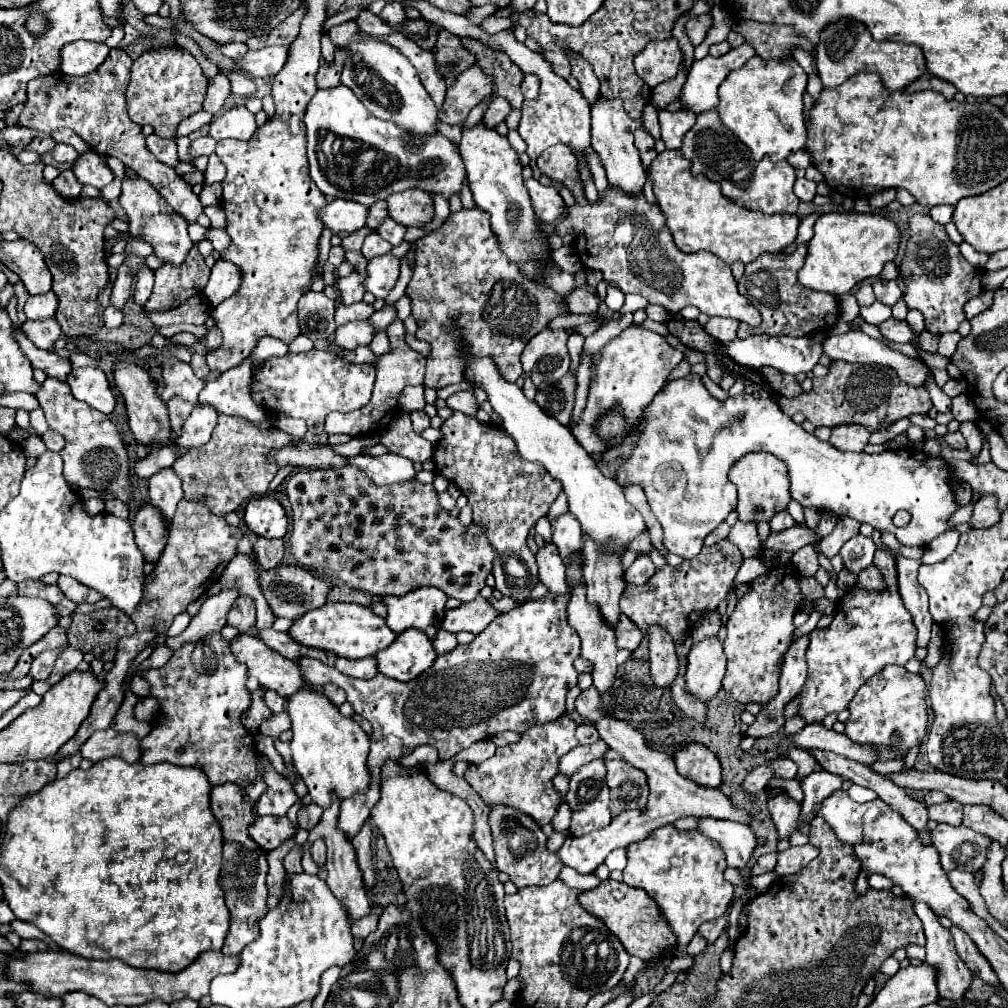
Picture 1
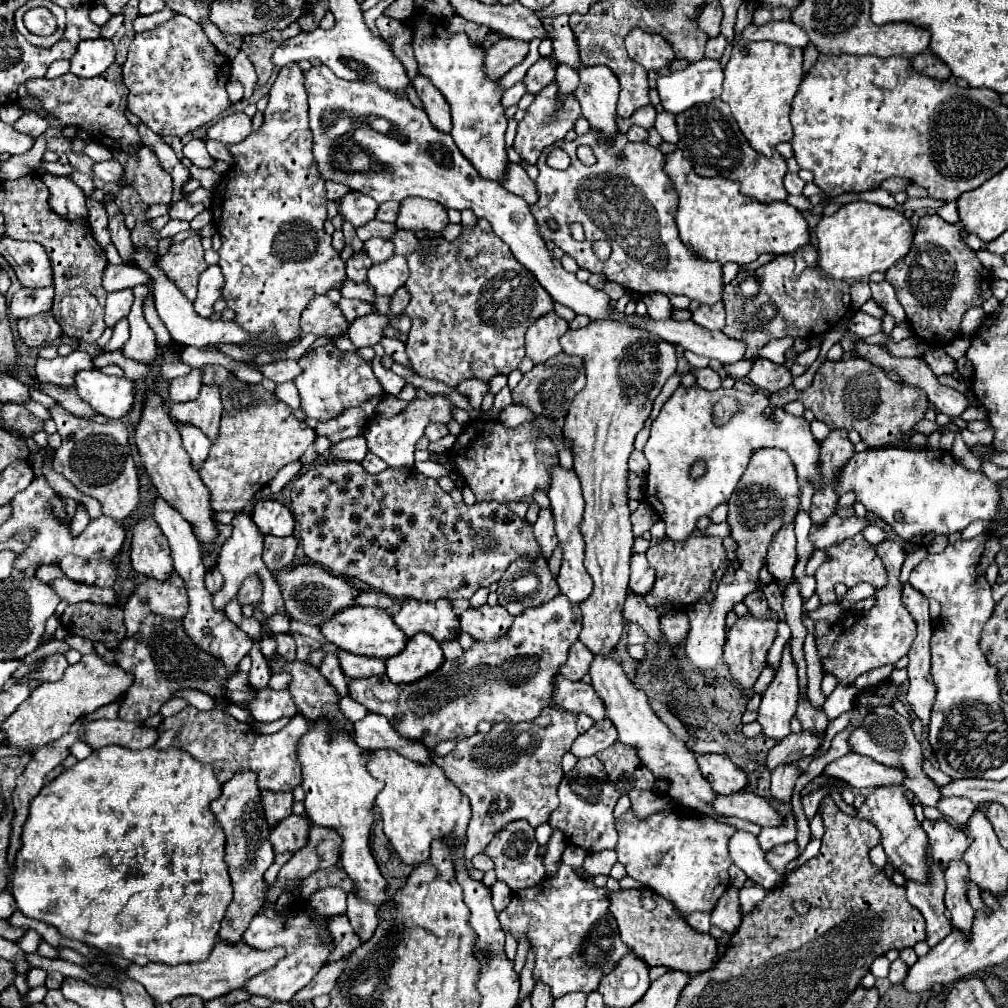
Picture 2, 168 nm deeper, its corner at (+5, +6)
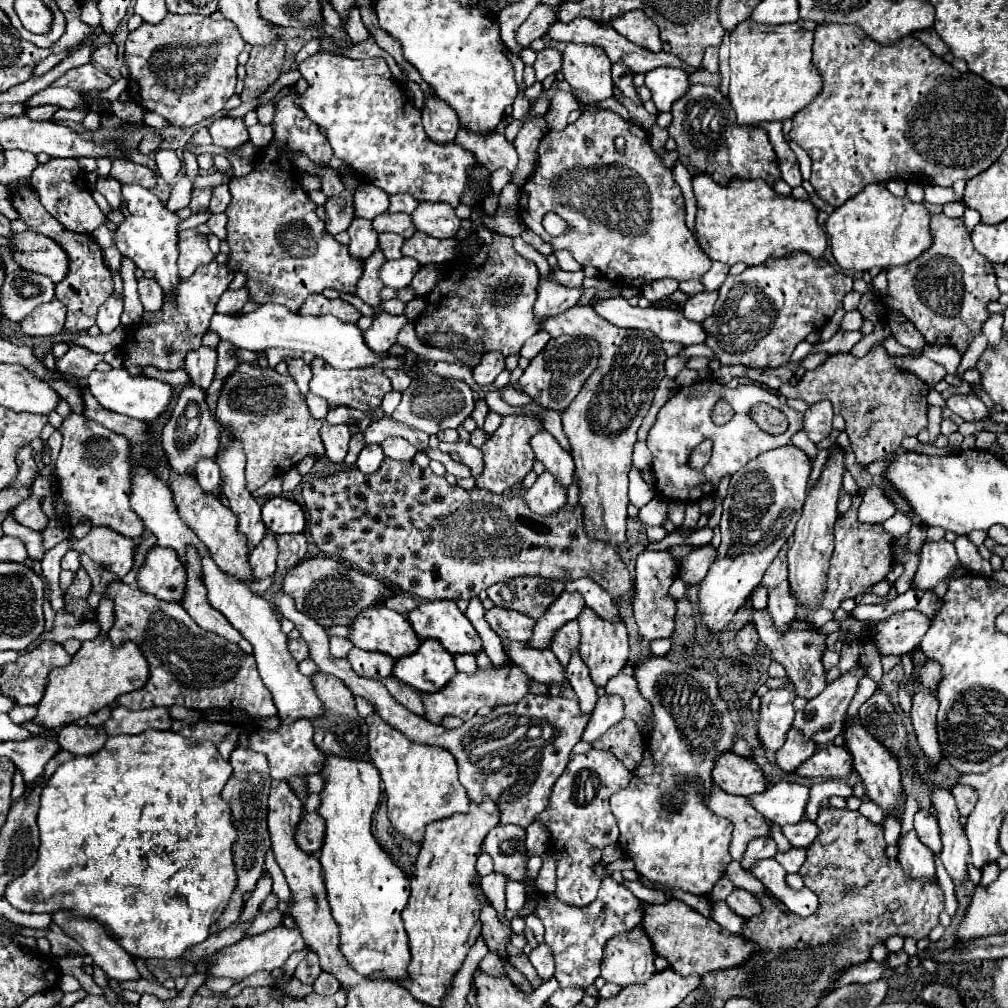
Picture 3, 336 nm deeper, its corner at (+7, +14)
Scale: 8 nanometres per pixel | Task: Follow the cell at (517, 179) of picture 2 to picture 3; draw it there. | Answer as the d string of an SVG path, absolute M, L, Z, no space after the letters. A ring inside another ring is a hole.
M461 125L455 135L455 143L461 145L465 151L471 151L479 163L483 163L489 171L497 171L501 167L509 169L511 173L517 167L517 151L513 143L505 139L503 133L473 133Z

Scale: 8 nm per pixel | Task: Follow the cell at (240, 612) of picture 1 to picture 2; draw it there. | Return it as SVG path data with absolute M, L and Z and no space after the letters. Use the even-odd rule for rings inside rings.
M247 577L237 593L239 605L257 605L261 601L261 583L257 577Z

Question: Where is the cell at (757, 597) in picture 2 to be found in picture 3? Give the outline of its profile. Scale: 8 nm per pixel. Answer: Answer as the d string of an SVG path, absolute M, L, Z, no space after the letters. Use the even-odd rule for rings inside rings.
M753 611L753 617L755 617L755 627L757 627L757 633L759 633L759 639L771 649L773 659L779 661L787 669L787 677L793 679L797 695L801 695L805 699L813 699L815 695L819 695L827 687L825 669L823 669L823 663L821 663L821 657L823 657L823 651L825 651L825 637L819 637L819 633L811 633L811 631L775 633L775 627L771 625L769 613Z

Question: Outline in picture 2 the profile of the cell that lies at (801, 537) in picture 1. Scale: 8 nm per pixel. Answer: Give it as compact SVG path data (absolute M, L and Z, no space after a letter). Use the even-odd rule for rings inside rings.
M831 515L823 525L811 525L809 541L815 545L815 549L829 549L861 533L865 527L867 519L857 519L857 517L841 519L839 515Z

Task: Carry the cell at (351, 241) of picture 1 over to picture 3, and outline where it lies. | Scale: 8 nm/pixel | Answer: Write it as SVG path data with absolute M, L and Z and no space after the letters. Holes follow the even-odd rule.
M381 213L379 217L373 219L373 229L377 233L385 233L385 231L399 233L405 239L413 237L413 233L417 231L411 215L407 215L407 213Z

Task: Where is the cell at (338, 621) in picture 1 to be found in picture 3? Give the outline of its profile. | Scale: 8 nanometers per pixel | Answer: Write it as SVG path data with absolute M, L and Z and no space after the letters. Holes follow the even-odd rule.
M377 605L365 609L359 615L359 621L351 627L351 637L355 647L367 651L381 651L391 655L393 659L401 659L419 649L419 637L415 637L415 629L405 615L387 609L385 605Z

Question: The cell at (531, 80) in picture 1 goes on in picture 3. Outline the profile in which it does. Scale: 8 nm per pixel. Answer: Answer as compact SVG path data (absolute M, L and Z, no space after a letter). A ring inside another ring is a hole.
M545 47L543 51L537 53L537 61L533 67L535 67L537 81L543 81L545 77L549 77L561 69L561 53L557 49Z

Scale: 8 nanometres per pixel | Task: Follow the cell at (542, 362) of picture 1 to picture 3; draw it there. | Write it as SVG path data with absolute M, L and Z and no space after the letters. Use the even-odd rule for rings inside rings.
M551 273L549 277L539 277L537 285L537 301L535 301L535 319L541 323L545 315L557 315L573 307L579 297L581 289L567 289L563 287L555 275Z

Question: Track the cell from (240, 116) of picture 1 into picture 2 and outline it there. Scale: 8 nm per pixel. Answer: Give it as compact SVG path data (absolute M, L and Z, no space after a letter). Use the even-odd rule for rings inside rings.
M231 113L215 121L207 129L207 137L221 143L239 143L251 133L251 129L253 129L253 123L245 113Z

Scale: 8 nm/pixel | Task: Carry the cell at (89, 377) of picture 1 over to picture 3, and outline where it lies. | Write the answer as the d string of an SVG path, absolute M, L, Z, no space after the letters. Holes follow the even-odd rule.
M111 369L109 373L99 373L93 371L89 381L89 391L91 395L109 411L123 413L135 419L143 421L157 421L169 407L171 397L173 397L173 387L169 383L149 379L149 377L131 377L125 369Z

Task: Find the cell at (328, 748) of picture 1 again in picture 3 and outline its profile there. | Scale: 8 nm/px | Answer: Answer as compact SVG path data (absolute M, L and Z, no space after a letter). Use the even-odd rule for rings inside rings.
M327 757L323 775L327 779L327 785L321 791L321 807L317 813L327 821L327 831L319 859L325 873L325 887L333 919L337 921L341 931L341 953L347 957L347 961L359 975L381 973L385 979L403 981L409 977L407 967L411 961L409 941L401 919L401 911L405 909L409 899L409 877L391 861L391 857L381 849L381 845L371 833L371 817L377 809L377 801L381 795L379 771L371 761Z

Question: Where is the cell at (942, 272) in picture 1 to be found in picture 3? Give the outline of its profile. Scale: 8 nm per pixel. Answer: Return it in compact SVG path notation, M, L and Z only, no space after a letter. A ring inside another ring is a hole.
M943 213L933 215L931 219L931 233L933 233L933 245L917 257L915 261L899 267L887 269L887 297L881 299L883 307L905 315L915 329L925 337L929 345L947 345L957 349L961 355L967 351L969 343L973 341L975 335L981 333L983 323L991 317L987 311L987 303L999 299L999 289L997 289L997 277L993 273L993 263L983 257L971 241L971 231L967 231L963 219L951 219Z

